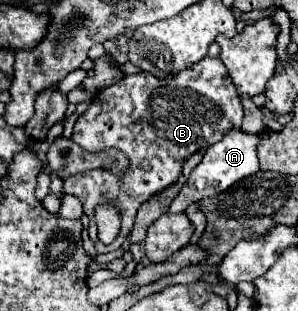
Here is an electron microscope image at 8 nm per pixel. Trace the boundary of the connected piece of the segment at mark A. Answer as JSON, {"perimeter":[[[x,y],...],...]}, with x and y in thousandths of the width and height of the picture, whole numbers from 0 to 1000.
{"perimeter":[[[805,412],[772,418],[738,457],[711,463],[691,495],[685,514],[671,521],[671,534],[658,534],[658,547],[644,547],[644,559],[631,566],[617,605],[604,611],[604,624],[591,630],[591,643],[570,656],[564,682],[577,688],[604,688],[617,682],[638,656],[678,643],[678,637],[711,637],[752,611],[765,611],[779,592],[792,592],[812,572],[832,572],[846,559],[859,559],[866,540],[866,502],[859,502],[859,469],[872,457],[872,431],[832,431]]]}

